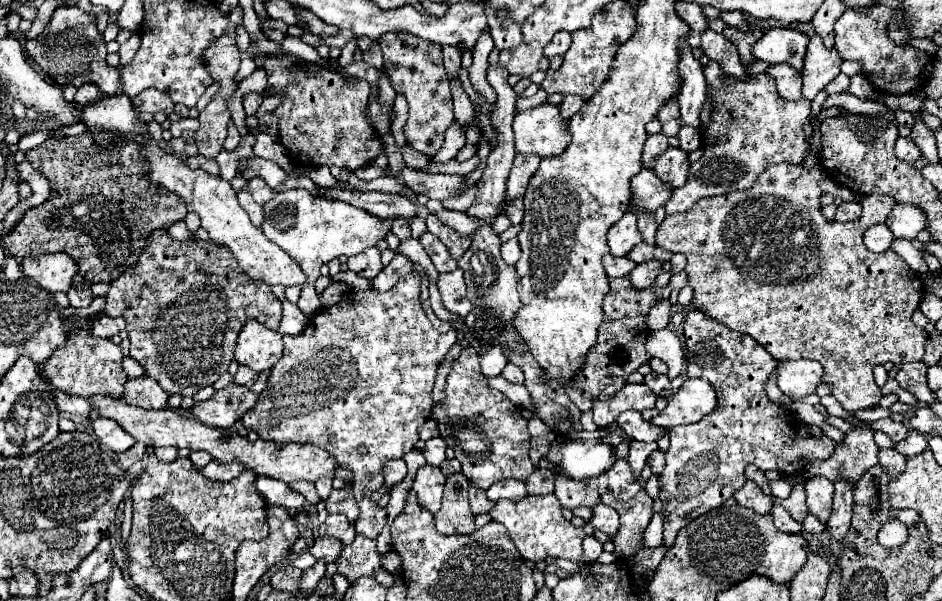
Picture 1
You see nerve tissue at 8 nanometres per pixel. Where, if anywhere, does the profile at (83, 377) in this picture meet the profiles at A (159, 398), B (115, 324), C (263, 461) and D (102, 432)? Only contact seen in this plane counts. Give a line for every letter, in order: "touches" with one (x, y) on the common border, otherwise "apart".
A: touches (123, 388)
B: touches (99, 336)
C: touches (103, 394)
D: apart

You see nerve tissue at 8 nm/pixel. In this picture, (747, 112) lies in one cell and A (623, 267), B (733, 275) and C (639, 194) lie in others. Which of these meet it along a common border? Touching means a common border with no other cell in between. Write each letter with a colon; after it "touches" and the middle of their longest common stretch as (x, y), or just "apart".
A: apart
B: touches (737, 190)
C: touches (669, 197)

